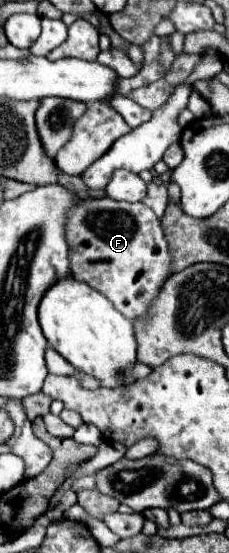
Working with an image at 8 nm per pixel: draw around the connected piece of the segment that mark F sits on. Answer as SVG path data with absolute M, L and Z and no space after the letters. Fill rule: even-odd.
M109 197L81 201L77 207L71 209L67 221L67 243L71 275L75 279L85 281L103 295L107 295L129 321L147 319L151 305L159 295L159 289L165 285L165 279L173 273L173 257L169 253L169 245L163 235L159 217L145 203L127 203Z

